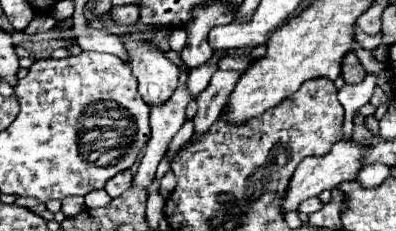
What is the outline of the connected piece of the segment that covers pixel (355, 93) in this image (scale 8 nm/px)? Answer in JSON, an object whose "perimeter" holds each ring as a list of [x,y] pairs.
{"perimeter":[[[367,73],[366,79],[356,85],[345,84],[338,91],[338,99],[346,109],[344,115],[344,139],[348,141],[352,137],[352,115],[360,105],[366,105],[374,93],[374,87],[377,86],[377,78],[374,74]]]}

